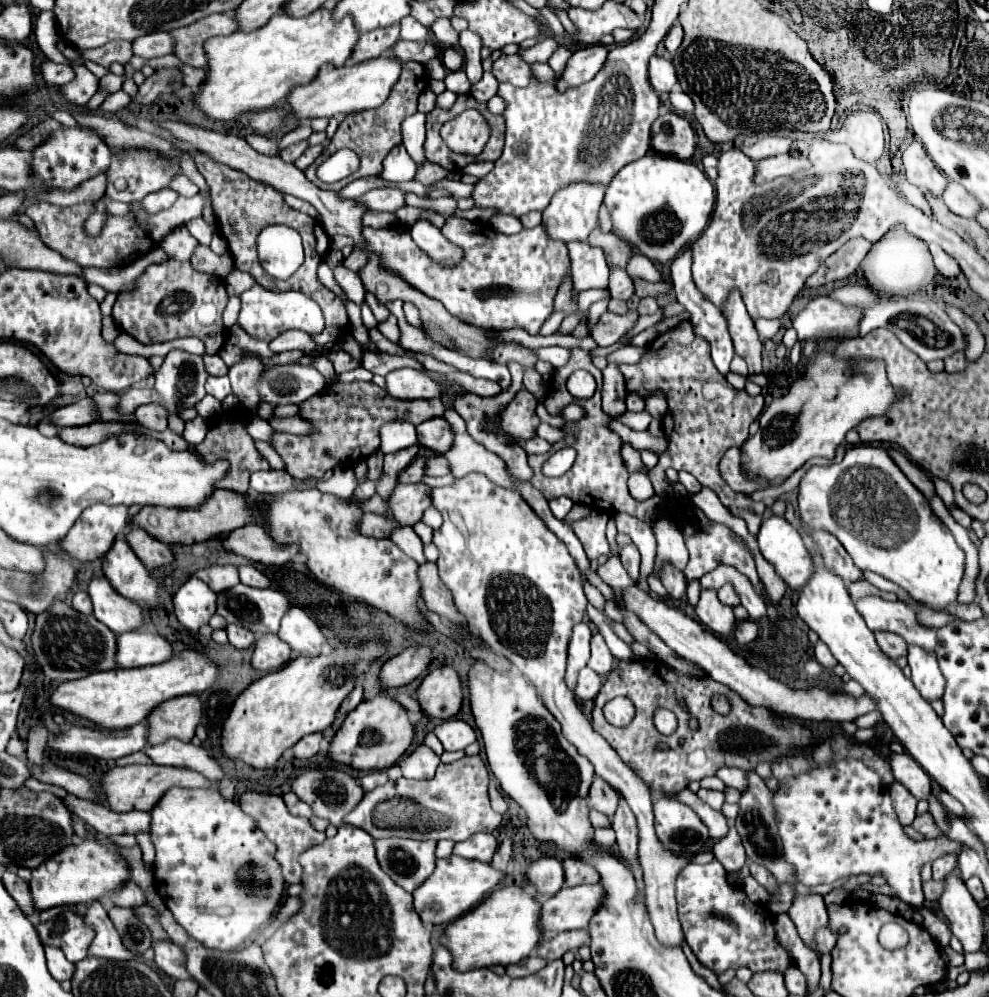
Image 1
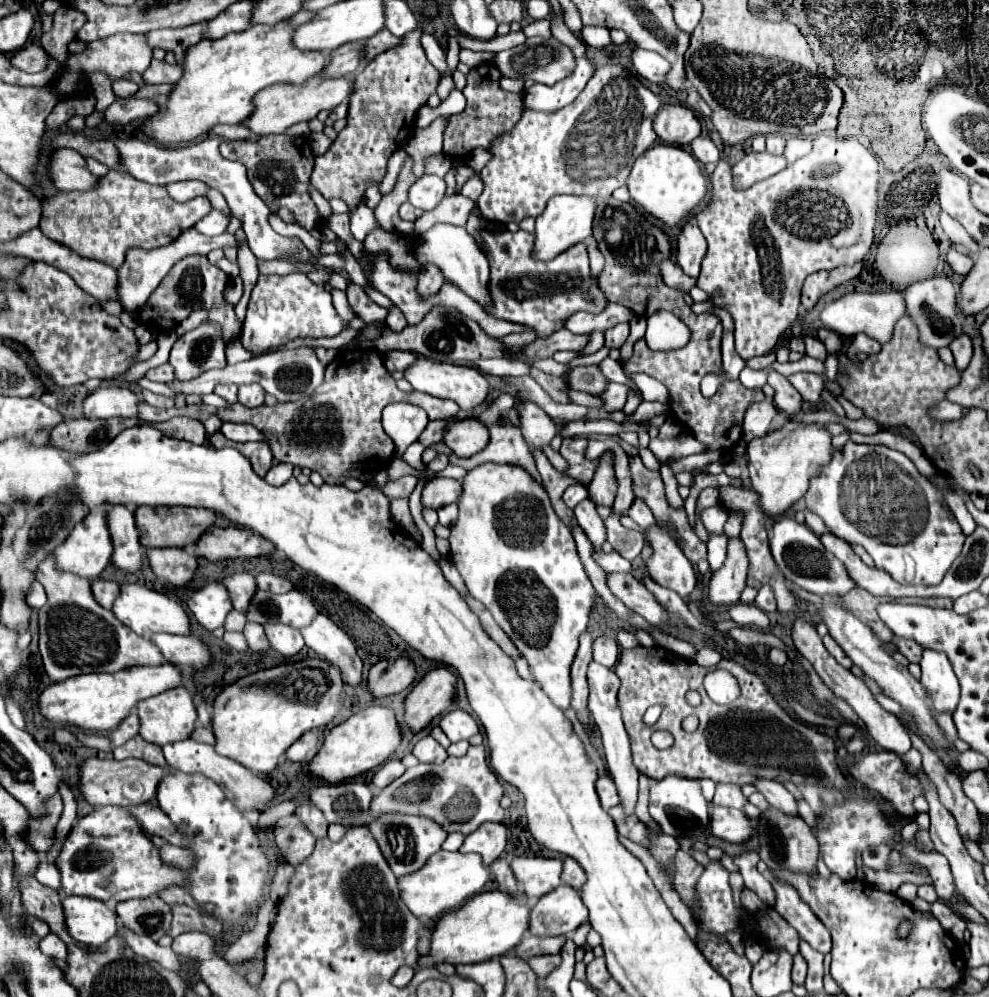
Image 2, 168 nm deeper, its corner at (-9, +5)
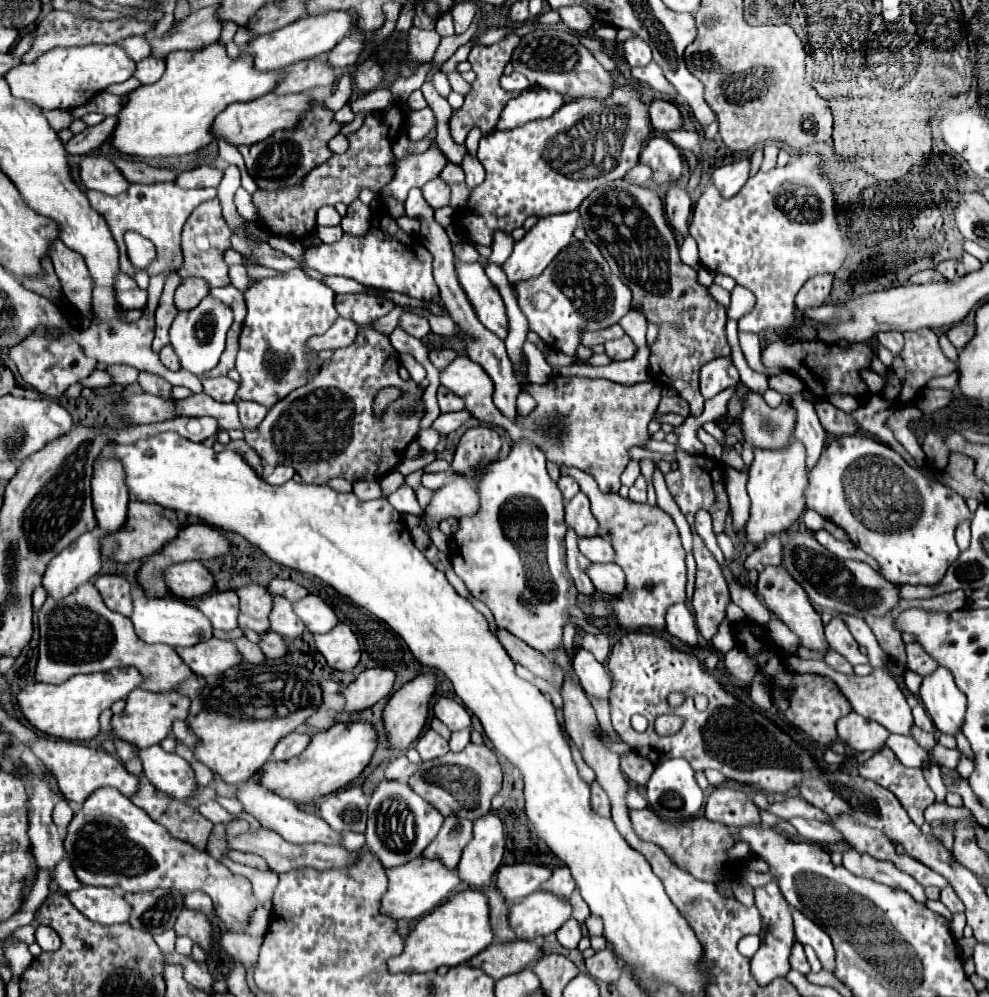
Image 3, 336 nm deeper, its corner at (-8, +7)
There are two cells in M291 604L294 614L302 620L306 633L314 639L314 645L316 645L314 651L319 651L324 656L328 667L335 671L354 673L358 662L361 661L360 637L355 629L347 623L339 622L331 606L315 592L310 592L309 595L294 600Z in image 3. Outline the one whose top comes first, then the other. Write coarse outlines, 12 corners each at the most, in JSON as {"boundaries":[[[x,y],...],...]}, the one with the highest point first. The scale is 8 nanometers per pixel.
{"boundaries":[[[315,592],[291,604],[306,633],[326,633],[339,623]],[[339,622],[311,635],[314,651],[335,671],[354,673],[360,637]]]}

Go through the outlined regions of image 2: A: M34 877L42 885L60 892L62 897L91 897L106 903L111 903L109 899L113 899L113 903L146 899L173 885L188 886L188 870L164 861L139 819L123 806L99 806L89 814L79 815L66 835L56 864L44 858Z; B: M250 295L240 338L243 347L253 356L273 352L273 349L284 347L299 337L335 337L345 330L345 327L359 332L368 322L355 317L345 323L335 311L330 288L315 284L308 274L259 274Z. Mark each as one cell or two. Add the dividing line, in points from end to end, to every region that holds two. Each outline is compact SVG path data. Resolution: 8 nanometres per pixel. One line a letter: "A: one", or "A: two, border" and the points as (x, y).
A: two, border (56, 864), (55, 866), (59, 872), (60, 889), (65, 894)
B: one

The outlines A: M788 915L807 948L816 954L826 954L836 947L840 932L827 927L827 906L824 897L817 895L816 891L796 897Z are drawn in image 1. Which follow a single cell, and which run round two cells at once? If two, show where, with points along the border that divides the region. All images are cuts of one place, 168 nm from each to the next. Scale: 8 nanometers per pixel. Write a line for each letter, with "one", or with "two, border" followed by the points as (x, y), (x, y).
A: two, border (826, 928), (820, 928), (814, 935), (814, 944), (820, 953)

